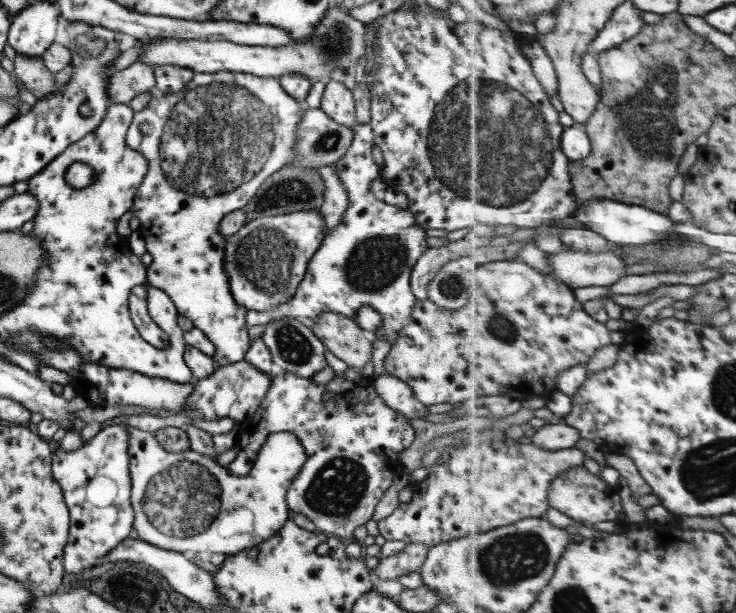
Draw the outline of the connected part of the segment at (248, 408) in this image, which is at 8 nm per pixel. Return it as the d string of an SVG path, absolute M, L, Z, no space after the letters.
M244 360L225 366L215 366L213 372L205 378L193 381L193 391L189 393L185 406L187 418L197 420L215 420L217 418L231 418L239 421L249 417L261 404L261 399L269 391L271 374L255 370Z

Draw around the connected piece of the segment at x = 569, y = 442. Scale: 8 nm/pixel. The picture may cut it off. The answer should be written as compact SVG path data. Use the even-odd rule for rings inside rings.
M567 423L545 424L534 433L532 443L539 448L563 450L573 448L581 438L579 430Z

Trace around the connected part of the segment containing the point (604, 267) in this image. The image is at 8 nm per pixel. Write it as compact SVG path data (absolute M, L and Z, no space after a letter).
M565 248L555 254L547 254L553 276L574 288L607 286L619 282L625 274L622 255L610 251L576 251Z

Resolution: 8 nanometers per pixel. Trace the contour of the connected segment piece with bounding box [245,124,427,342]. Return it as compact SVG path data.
M353 124L351 126L353 136L347 151L332 166L335 168L337 178L341 180L345 188L348 206L346 207L341 223L331 232L325 234L317 250L307 264L304 278L297 284L293 296L287 303L279 304L269 311L259 312L249 310L245 313L245 324L249 326L259 326L267 324L273 319L283 317L293 317L299 319L304 325L313 324L317 315L323 311L331 311L345 315L345 318L353 320L355 311L361 306L369 306L381 314L381 328L368 335L370 339L390 340L394 342L401 327L407 323L411 307L415 303L415 297L410 291L409 276L413 264L419 255L427 249L425 243L425 230L417 227L413 216L408 210L402 210L397 206L389 206L384 201L377 200L370 191L370 184L380 174L380 169L371 159L371 148L373 146L373 134L369 124Z

